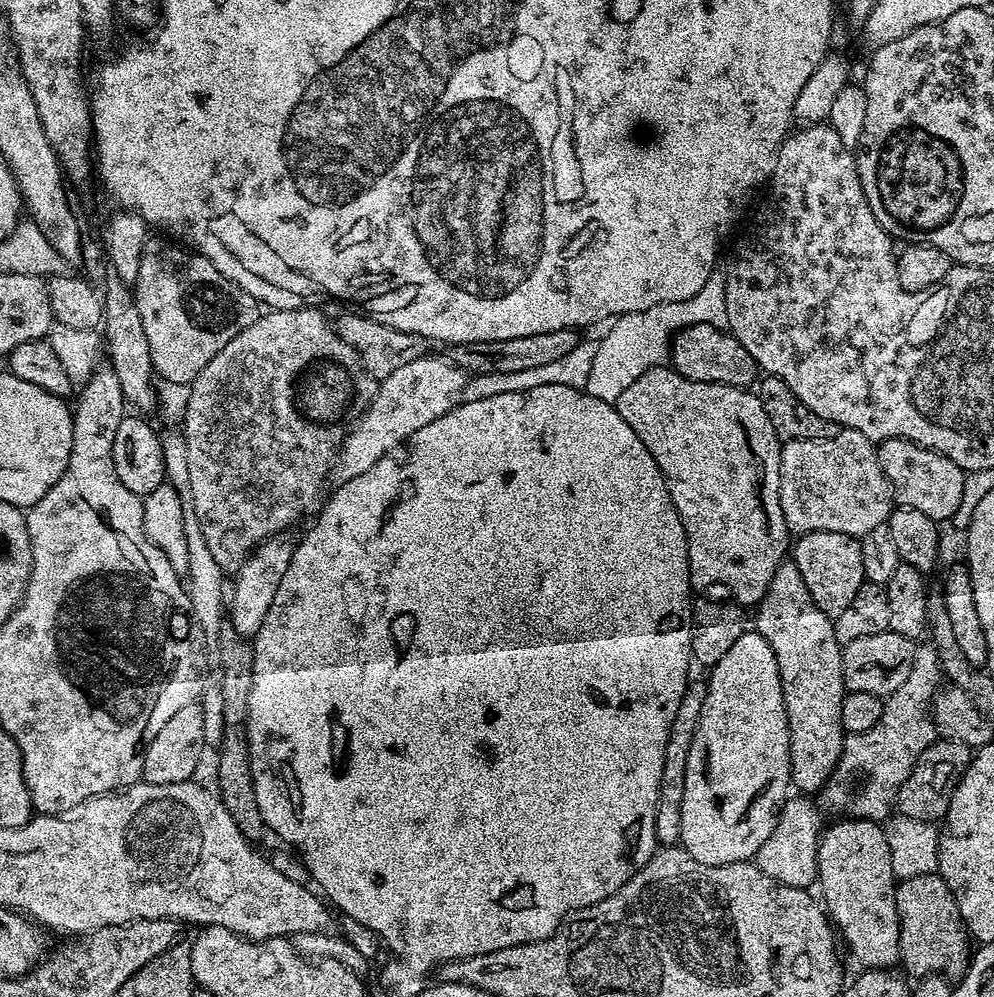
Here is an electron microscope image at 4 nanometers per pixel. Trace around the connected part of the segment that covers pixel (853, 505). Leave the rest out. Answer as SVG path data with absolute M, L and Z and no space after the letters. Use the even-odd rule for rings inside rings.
M841 428L834 438L783 441L780 501L789 533L837 532L859 538L885 523L892 513L894 497L876 450L873 441L853 428Z

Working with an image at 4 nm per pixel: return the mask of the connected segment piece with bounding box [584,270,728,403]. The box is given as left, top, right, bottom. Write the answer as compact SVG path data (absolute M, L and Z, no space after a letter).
M713 271L702 290L692 298L682 302L660 303L644 312L628 312L611 324L606 336L599 339L584 390L594 398L615 403L635 378L648 369L663 365L669 359L672 337L677 332L698 324L723 329L727 327L724 275L721 271Z

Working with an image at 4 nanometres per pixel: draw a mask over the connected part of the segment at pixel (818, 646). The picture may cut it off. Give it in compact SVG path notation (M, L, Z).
M785 562L774 570L766 594L755 605L755 631L770 642L774 658L778 658L778 674L782 678L786 718L790 730L791 787L800 794L819 793L836 768L844 749L846 735L842 726L844 671L842 645L836 641L836 626L810 598L798 566Z

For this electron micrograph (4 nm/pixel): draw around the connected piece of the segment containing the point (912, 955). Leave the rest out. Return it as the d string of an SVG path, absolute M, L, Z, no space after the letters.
M939 871L900 880L896 885L896 909L900 927L900 964L909 977L923 978L933 973L949 978L964 975L974 944L954 894L940 877Z

